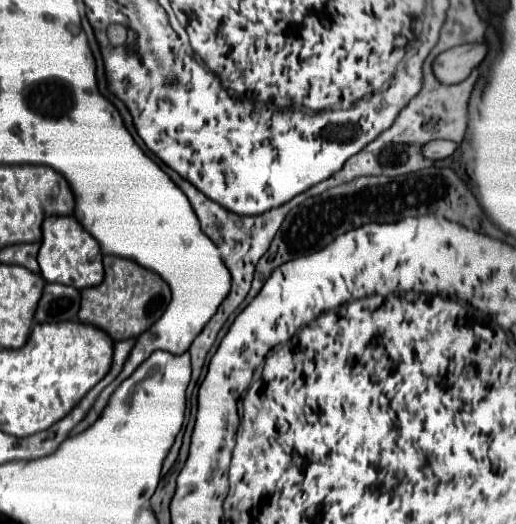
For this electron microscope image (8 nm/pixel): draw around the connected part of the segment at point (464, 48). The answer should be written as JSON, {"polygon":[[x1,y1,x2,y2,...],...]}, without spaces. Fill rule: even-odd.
{"polygon":[[485,43,481,45,459,45,437,55,433,63,435,77,439,83,461,83,469,77,471,69,477,67,487,53]]}

